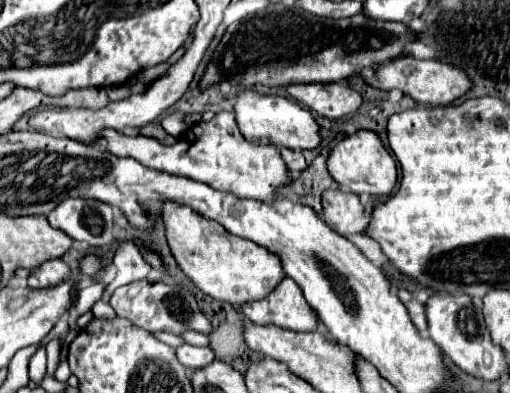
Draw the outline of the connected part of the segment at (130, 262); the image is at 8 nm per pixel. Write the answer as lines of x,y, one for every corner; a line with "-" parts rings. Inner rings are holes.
123,241
113,257
113,263
117,267
117,277
105,287
104,297
111,296
117,287
127,285
135,279
143,279
147,277
147,273
151,271
151,267
147,267
145,259
141,257
139,249
135,247
133,241

